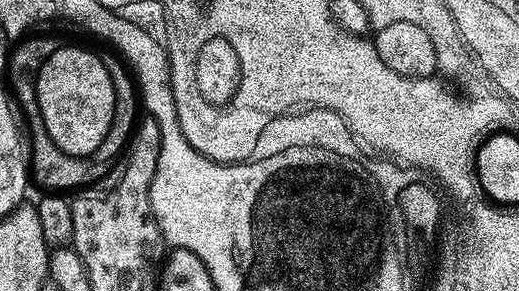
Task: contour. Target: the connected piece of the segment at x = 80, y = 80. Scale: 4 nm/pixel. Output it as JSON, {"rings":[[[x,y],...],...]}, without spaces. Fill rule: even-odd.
{"rings":[[[66,44],[44,60],[36,80],[36,96],[44,128],[48,128],[56,148],[73,158],[89,159],[109,134],[114,119],[116,92],[109,65],[102,63],[100,55],[82,46]]]}

